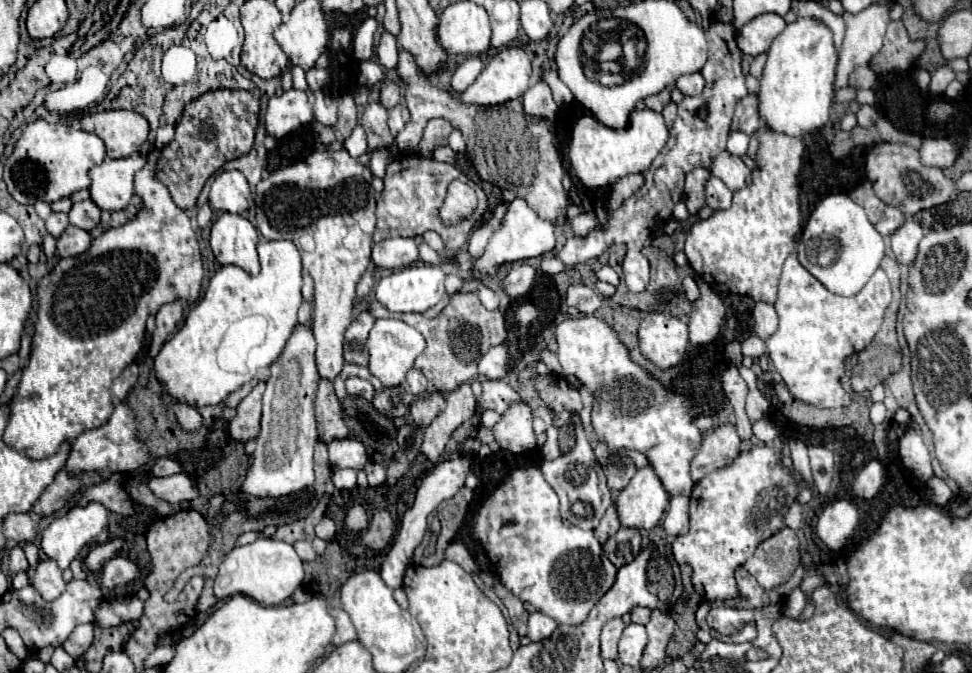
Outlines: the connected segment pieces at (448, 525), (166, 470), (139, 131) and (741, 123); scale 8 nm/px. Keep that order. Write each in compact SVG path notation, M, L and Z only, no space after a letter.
M464 486L454 498L446 500L446 502L442 502L442 506L438 506L438 510L434 514L438 516L438 520L442 524L442 530L440 530L440 536L438 536L434 556L424 558L422 566L436 566L444 560L444 550L452 542L452 538L458 534L462 524L466 522L468 508L472 506L472 502L474 502L474 492Z
M160 458L154 468L152 468L152 476L154 478L166 478L166 476L172 476L172 474L178 474L182 471L181 465L170 458Z
M104 110L84 116L80 124L82 130L102 138L110 158L126 158L138 152L148 138L148 122L134 110Z
M746 94L736 104L736 114L734 114L734 120L732 120L732 130L742 130L746 134L754 134L764 124L766 122L762 120L762 116L758 112L758 96L756 94Z

